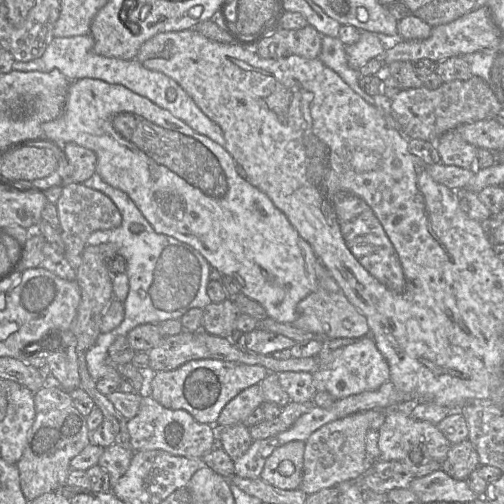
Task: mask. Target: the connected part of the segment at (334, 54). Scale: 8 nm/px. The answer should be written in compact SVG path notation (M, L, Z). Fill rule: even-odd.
M322 36L322 46L319 54L321 62L336 72L350 88L367 103L377 106L381 104L381 95L370 96L360 86L360 73L349 67L345 52L345 45L341 40L330 36Z

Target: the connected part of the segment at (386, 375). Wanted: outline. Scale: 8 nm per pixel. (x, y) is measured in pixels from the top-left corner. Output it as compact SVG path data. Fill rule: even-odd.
M370 335L341 348L325 349L317 357L320 357L320 368L313 373L314 385L317 391L327 391L336 400L376 390L390 380L389 364Z

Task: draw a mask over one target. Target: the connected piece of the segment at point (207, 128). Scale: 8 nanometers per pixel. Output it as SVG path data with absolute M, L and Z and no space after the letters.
M89 34L54 37L40 58L28 62L15 60L13 69L40 72L49 72L57 69L70 81L92 78L103 80L110 84L122 85L169 111L197 133L207 136L222 147L225 146L225 138L221 127L201 111L194 100L175 80L161 72L145 68L137 59L123 60L98 55L93 51L93 44L93 38Z

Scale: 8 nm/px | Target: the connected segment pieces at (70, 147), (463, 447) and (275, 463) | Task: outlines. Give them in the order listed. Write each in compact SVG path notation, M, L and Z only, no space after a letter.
M72 142L61 146L69 164L69 179L65 182L83 183L96 173L97 156L92 150Z
M465 439L452 445L446 458L442 461L442 469L456 480L466 480L480 466L479 456L473 444Z
M296 440L276 448L267 458L259 478L285 490L300 487L305 442Z

